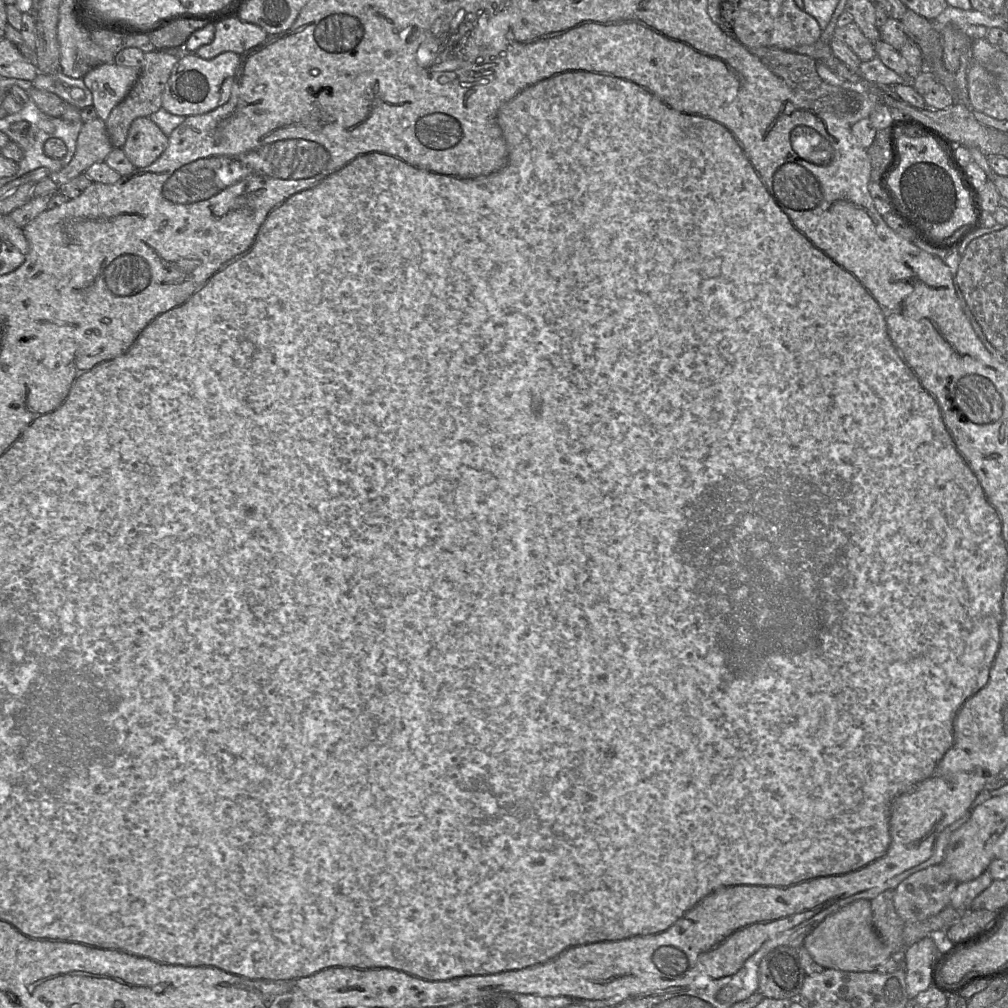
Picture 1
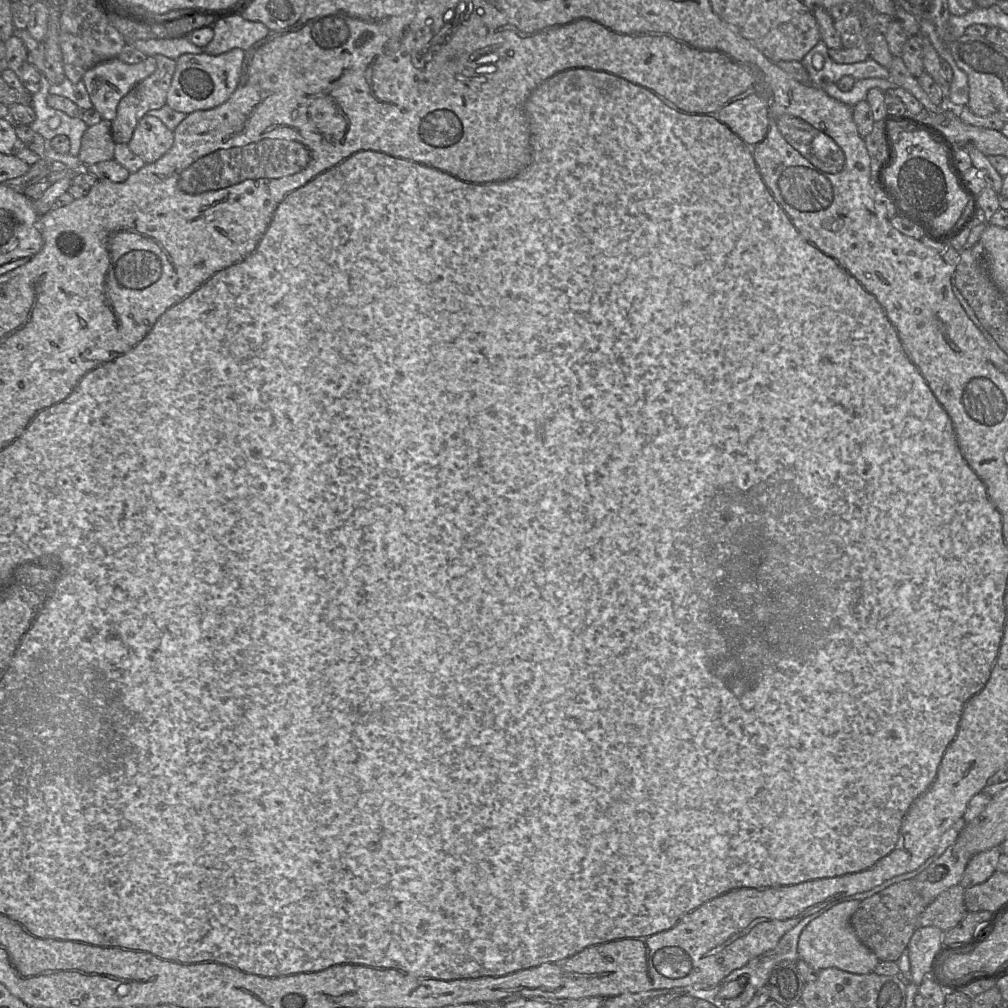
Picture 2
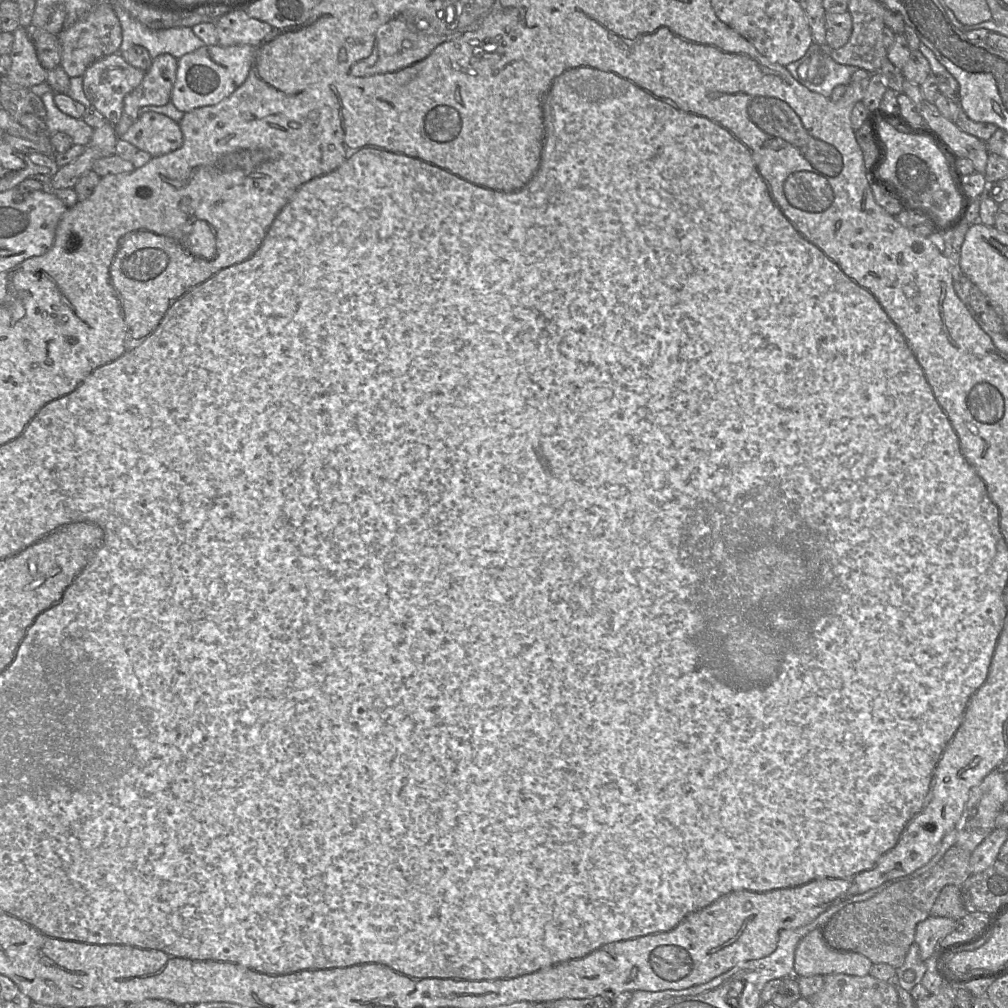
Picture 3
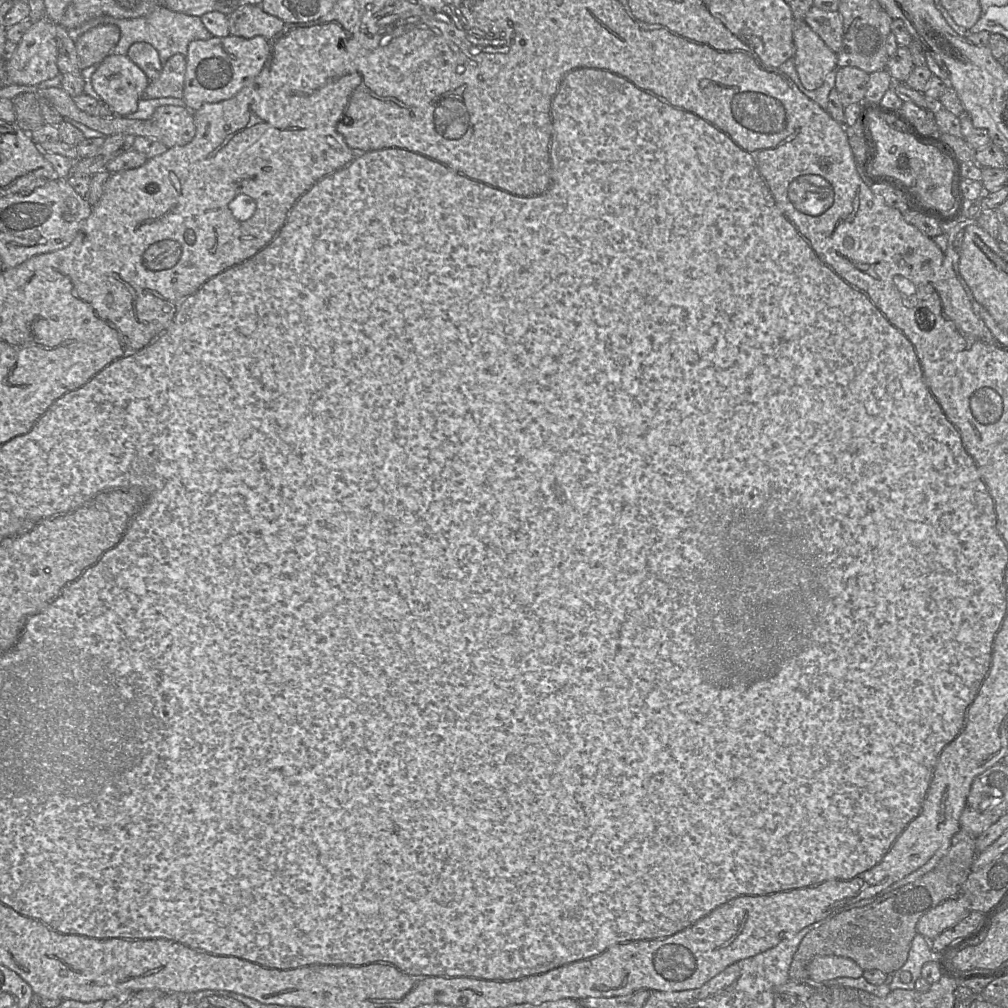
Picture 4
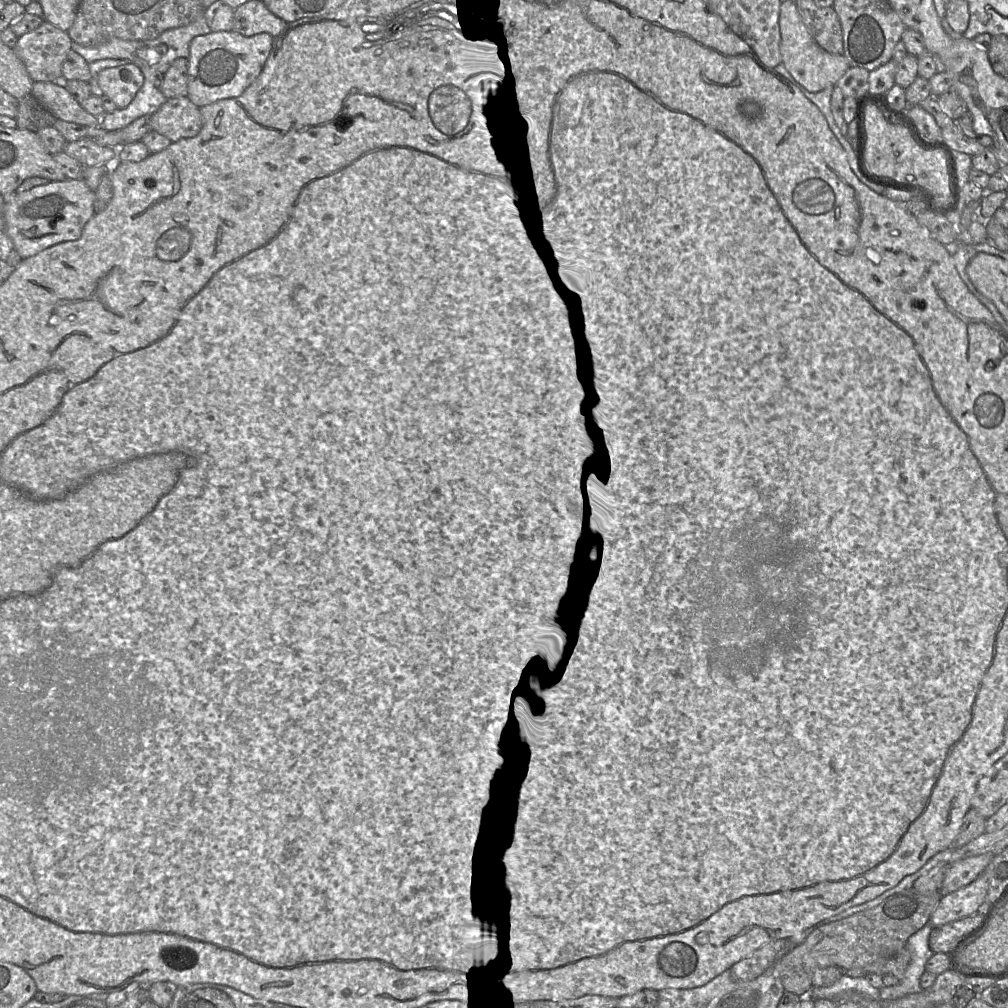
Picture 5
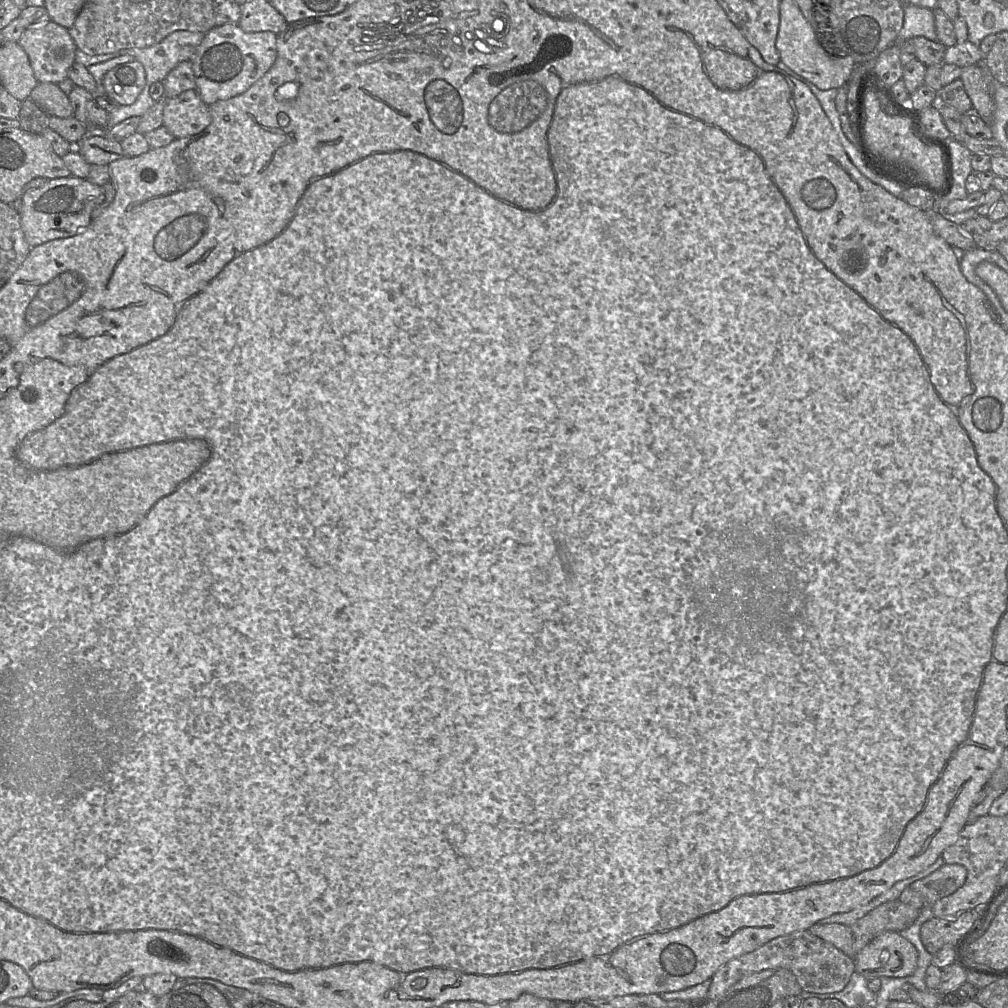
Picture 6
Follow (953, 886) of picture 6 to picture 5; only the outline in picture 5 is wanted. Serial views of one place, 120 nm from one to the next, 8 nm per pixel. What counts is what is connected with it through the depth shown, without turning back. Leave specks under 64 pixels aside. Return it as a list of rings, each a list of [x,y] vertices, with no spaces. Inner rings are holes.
[[[984,853],[954,862],[945,874],[940,887],[942,896],[959,890],[973,882],[984,872],[995,855]]]

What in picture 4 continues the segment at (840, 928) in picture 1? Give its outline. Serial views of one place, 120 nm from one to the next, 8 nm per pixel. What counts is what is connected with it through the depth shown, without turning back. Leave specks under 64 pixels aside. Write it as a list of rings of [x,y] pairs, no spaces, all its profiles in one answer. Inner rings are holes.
[[[815,956],[808,965],[810,979],[826,982],[838,977],[859,978],[864,970],[853,960],[840,956]]]

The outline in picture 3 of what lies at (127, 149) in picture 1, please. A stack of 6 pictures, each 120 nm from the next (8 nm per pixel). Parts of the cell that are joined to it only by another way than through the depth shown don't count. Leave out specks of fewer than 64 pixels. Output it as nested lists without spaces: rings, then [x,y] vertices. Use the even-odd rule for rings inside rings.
[[[147,112],[119,137],[138,149],[158,157],[179,149],[183,144],[183,134],[179,123],[158,112]]]

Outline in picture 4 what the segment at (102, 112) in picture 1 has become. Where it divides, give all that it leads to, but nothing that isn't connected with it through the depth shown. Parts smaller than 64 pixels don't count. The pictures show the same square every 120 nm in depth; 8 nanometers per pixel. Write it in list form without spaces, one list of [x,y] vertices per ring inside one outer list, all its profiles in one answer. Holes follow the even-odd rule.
[[[110,54],[98,65],[91,78],[92,86],[114,112],[126,117],[134,113],[149,85],[146,74],[127,55]]]

